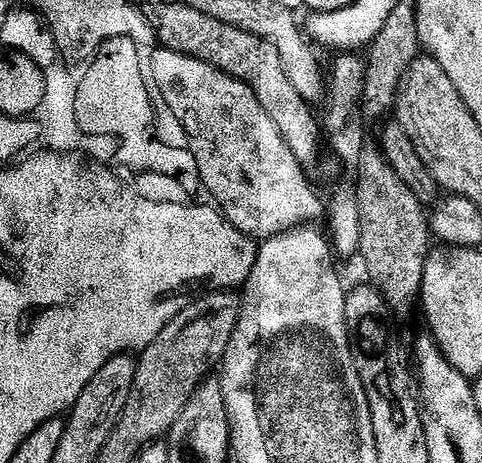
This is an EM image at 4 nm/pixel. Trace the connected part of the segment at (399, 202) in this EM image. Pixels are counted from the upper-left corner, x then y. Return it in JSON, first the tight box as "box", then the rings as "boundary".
{"box":[355,149,433,318],"boundary":[[[379,149],[374,153],[362,153],[355,178],[360,227],[358,254],[365,265],[366,280],[383,295],[396,318],[407,317],[420,302],[423,273],[433,249],[432,226],[426,206],[419,203],[407,183],[395,174],[395,169],[386,163]]]}

